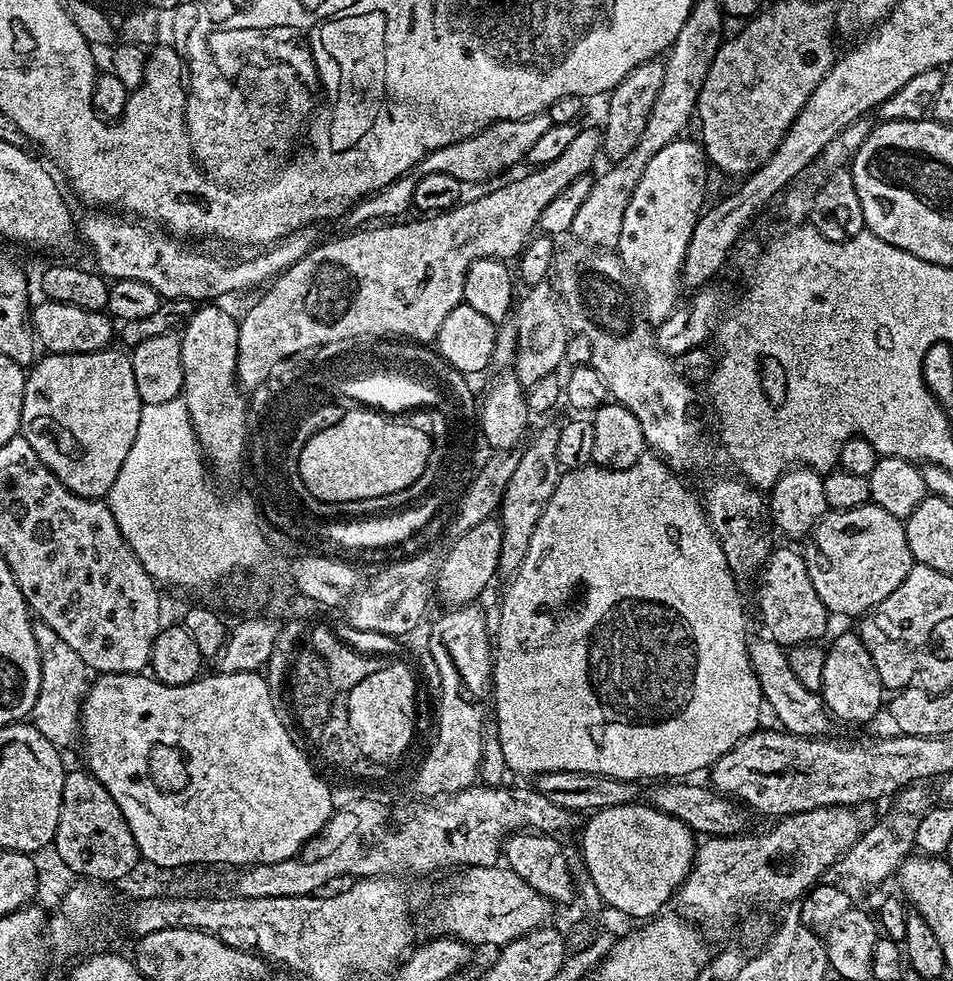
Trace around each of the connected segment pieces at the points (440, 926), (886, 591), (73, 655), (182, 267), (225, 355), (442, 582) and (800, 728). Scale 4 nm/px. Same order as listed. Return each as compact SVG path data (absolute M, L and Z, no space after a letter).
M507 866L469 867L460 873L460 881L432 904L432 928L436 931L433 933L463 940L473 946L503 946L535 928L545 927L551 921L548 919L554 911L552 901L538 894L534 886L522 882L522 878Z
M871 502L858 506L854 510L842 510L837 512L829 510L823 518L816 524L815 528L810 533L810 541L812 545L809 546L808 552L803 553L805 562L808 564L808 573L810 574L810 582L814 582L814 590L818 590L818 598L822 598L822 602L828 607L829 613L840 616L856 616L855 618L863 617L865 614L877 608L882 601L890 598L890 594L894 594L894 590L898 590L898 586L902 586L902 582L906 578L906 574L910 574L912 565L914 563L912 555L910 554L910 546L906 542L906 530L904 529L905 521L894 518L894 514L886 514L886 510L882 510L876 504Z
M36 622L32 629L40 655L40 689L30 713L30 722L38 730L38 734L46 738L46 742L61 750L67 750L75 740L77 743L82 732L80 710L85 696L88 695L90 670L86 662L78 658L77 652L66 646L66 642L62 642L62 638L54 634L54 630L50 630L50 626Z
M92 210L78 224L78 232L96 251L96 264L101 276L109 281L133 280L154 286L157 294L165 300L191 300L193 302L216 302L219 296L231 292L244 292L247 288L259 289L276 279L294 262L298 262L314 247L312 232L305 230L286 236L267 250L260 250L253 260L227 260L216 252L203 252L191 248L191 243L177 238L159 226L149 226L132 218L125 218L112 210Z
M200 306L193 311L182 329L182 370L184 390L182 399L194 426L207 463L213 472L232 472L246 456L249 443L249 401L236 378L238 334L240 325L220 306Z
M491 518L480 522L473 529L451 541L444 560L439 561L434 592L441 596L448 606L463 606L479 601L479 596L488 588L492 579L497 579L500 571L498 554L502 552L502 530L499 519Z
M771 638L764 640L753 639L748 646L748 657L752 663L754 674L760 683L760 692L764 695L764 703L767 711L776 715L776 720L781 729L795 736L807 736L809 738L824 738L834 725L834 717L824 704L824 697L820 692L806 690L802 682L798 682L797 676L790 670L790 662L785 649L775 644Z

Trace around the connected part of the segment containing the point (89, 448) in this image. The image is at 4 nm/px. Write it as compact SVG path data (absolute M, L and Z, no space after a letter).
M54 352L44 354L31 365L24 382L22 418L19 435L34 446L34 454L74 494L87 500L107 497L130 446L134 446L134 434L138 434L138 418L142 407L138 398L138 386L134 386L132 361L120 352Z

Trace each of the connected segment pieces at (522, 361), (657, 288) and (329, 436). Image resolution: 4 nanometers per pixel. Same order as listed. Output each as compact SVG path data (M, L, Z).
M536 282L524 297L519 297L514 308L514 321L517 326L517 348L514 371L521 384L527 386L546 378L557 371L556 367L564 360L568 348L570 329L562 311L562 305L548 282Z
M677 138L662 146L662 150L658 150L658 154L654 154L654 158L646 162L646 170L642 170L642 178L638 186L634 186L634 194L630 194L626 214L622 217L622 234L618 234L615 246L620 261L634 277L646 301L646 319L652 326L666 322L666 318L670 318L670 314L678 307L676 287L679 289L682 284L680 271L686 258L690 234L694 234L696 220L706 207L704 191L708 188L710 161L695 139L684 139Z
M351 410L345 411L344 416L340 421L330 425L329 428L322 429L320 433L314 434L312 438L301 450L300 458L300 472L302 482L309 488L310 493L322 498L326 504L346 502L350 498L365 498L371 496L389 496L394 494L397 489L408 487L412 484L413 480L416 480L420 476L420 472L426 470L426 464L431 456L432 438L427 431L422 430L419 432L412 424L399 424L399 419L389 418L387 415L381 414L376 410L356 410L360 412L351 412Z

